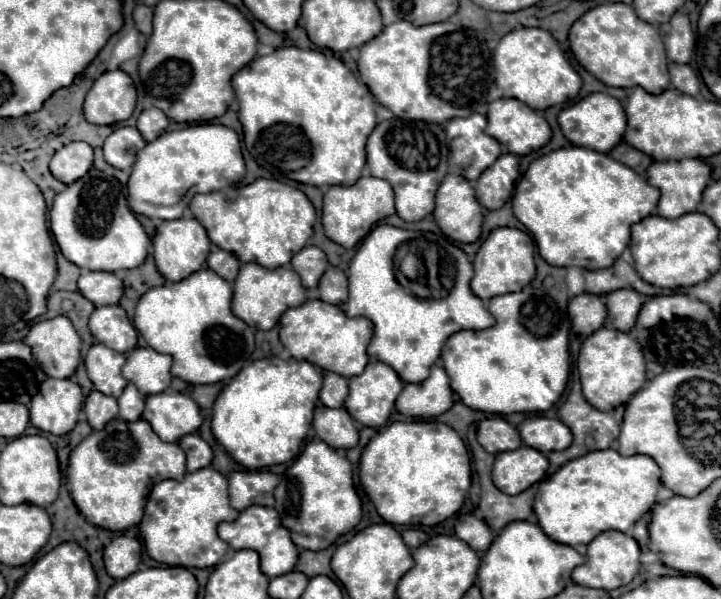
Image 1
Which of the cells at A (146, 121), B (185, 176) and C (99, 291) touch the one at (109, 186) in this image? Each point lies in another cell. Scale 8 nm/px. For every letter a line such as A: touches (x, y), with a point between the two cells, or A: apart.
A: apart
B: touches (128, 203)
C: touches (99, 270)

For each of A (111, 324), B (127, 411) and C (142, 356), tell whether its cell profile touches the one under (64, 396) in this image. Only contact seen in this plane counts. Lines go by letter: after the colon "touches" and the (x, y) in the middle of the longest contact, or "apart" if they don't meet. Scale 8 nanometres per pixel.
A: apart
B: apart
C: apart

